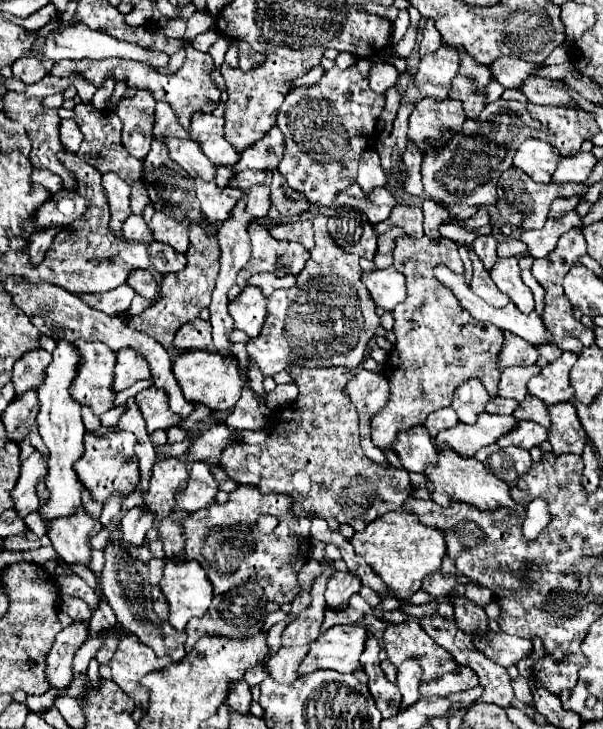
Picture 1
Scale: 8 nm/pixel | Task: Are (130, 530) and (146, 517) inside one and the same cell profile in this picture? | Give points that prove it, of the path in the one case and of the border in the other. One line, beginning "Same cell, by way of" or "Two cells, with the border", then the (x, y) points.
Same cell, by way of (134, 534)

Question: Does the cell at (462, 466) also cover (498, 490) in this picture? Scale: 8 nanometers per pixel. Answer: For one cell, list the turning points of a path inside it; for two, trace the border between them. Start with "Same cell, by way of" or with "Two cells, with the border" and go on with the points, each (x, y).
Same cell, by way of (477, 486)

